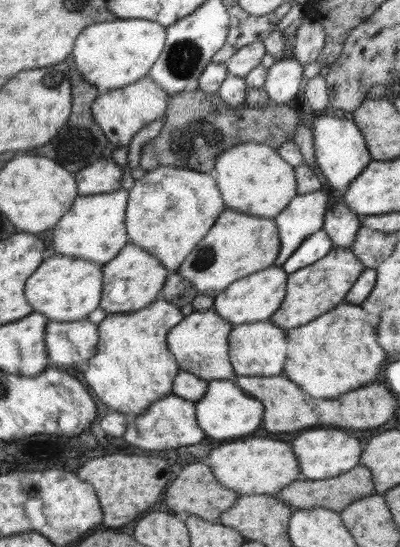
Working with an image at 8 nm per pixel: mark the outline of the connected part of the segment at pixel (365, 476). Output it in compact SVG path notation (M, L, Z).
M356 466L356 468L348 470L346 474L340 474L340 476L335 476L334 478L291 482L287 487L274 493L273 496L286 504L289 504L294 510L322 507L341 513L355 500L358 500L360 497L373 495L374 493L375 490L372 482L372 473L368 468L360 468L360 466Z

